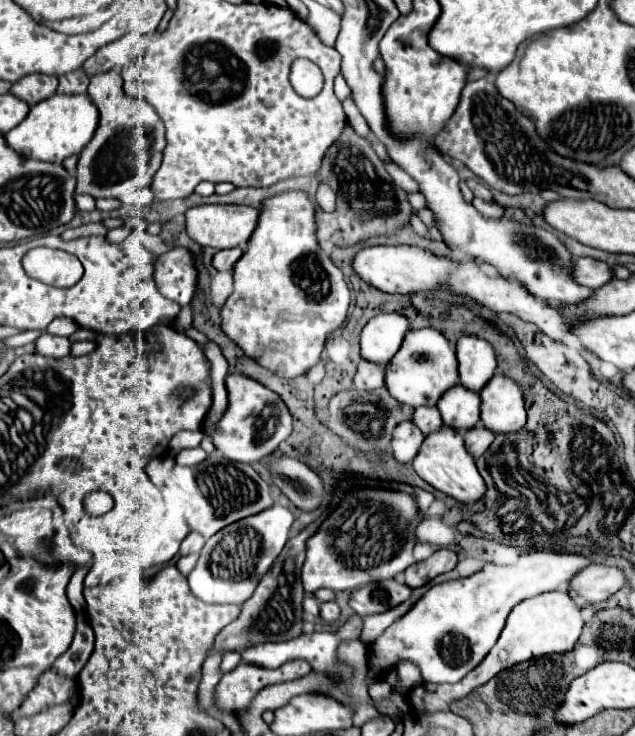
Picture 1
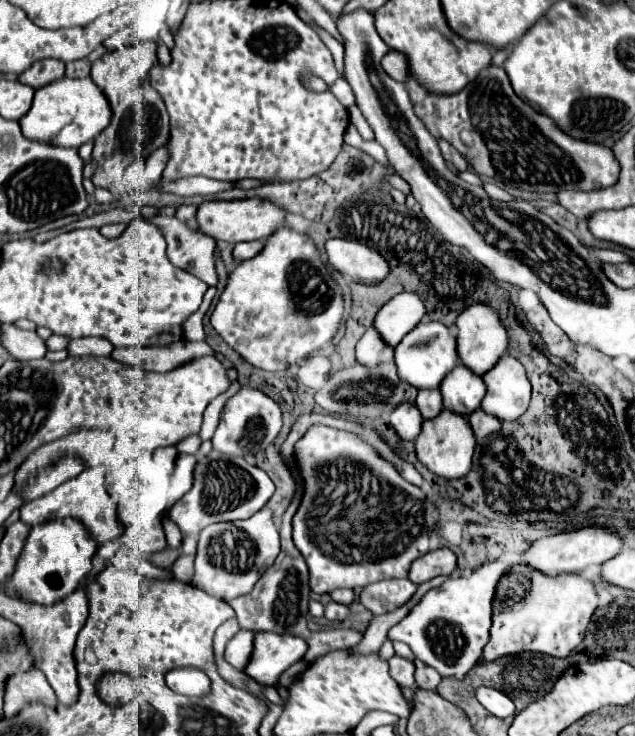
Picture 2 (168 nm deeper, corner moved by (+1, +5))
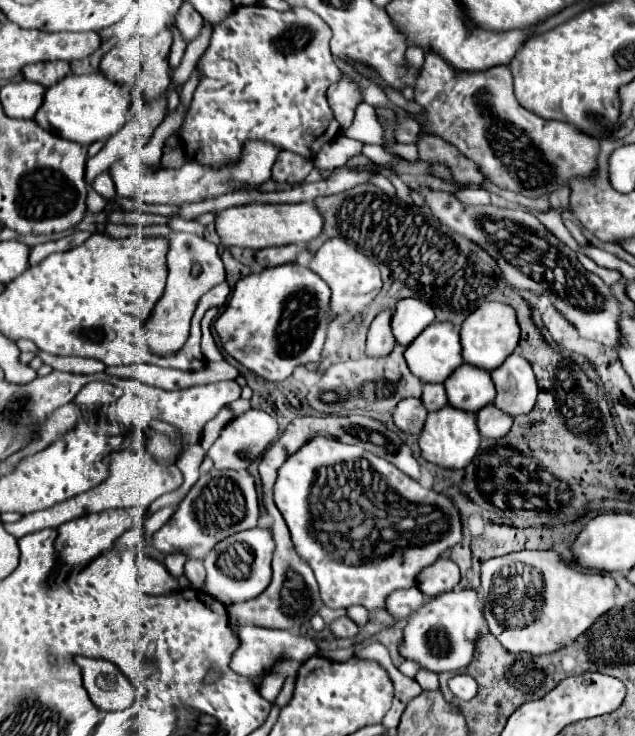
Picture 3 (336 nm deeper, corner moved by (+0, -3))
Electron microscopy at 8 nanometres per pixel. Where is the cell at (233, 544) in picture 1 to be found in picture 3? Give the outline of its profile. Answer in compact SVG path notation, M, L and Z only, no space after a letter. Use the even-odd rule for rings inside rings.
M252 528L252 530L238 532L234 536L228 536L226 540L218 542L204 558L206 582L202 590L218 598L226 606L232 602L242 602L258 596L260 592L266 590L266 586L272 580L270 562L272 562L274 548L276 544L272 540L272 532L266 528Z

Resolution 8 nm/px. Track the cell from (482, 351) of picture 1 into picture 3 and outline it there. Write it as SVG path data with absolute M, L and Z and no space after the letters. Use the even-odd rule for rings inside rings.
M486 302L478 310L474 310L464 322L460 330L462 340L462 358L466 364L472 364L480 370L492 372L502 364L516 348L520 340L520 328L514 316L514 310L500 302Z

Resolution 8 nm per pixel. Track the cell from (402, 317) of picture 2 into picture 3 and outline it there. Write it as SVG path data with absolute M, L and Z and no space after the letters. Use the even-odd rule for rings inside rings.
M406 298L396 304L392 314L392 334L396 342L406 348L432 322L434 310L424 300Z

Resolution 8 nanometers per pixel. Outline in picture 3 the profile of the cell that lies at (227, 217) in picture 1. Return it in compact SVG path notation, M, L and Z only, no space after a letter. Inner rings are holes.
M300 202L300 204L244 204L244 206L232 206L222 210L216 220L216 232L220 236L222 246L232 248L250 248L250 250L262 250L270 246L284 246L294 242L310 242L314 240L322 230L322 216L318 208L312 202Z

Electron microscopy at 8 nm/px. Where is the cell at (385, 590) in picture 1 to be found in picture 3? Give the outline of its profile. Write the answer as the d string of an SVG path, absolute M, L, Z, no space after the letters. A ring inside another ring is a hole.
M412 586L408 590L396 590L386 598L386 612L392 618L406 618L424 604L424 594Z

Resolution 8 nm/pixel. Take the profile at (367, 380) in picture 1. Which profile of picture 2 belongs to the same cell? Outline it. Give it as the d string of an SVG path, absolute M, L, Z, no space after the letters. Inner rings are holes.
M371 326L357 344L357 360L365 366L377 366L393 360L393 346L381 340L381 334Z

